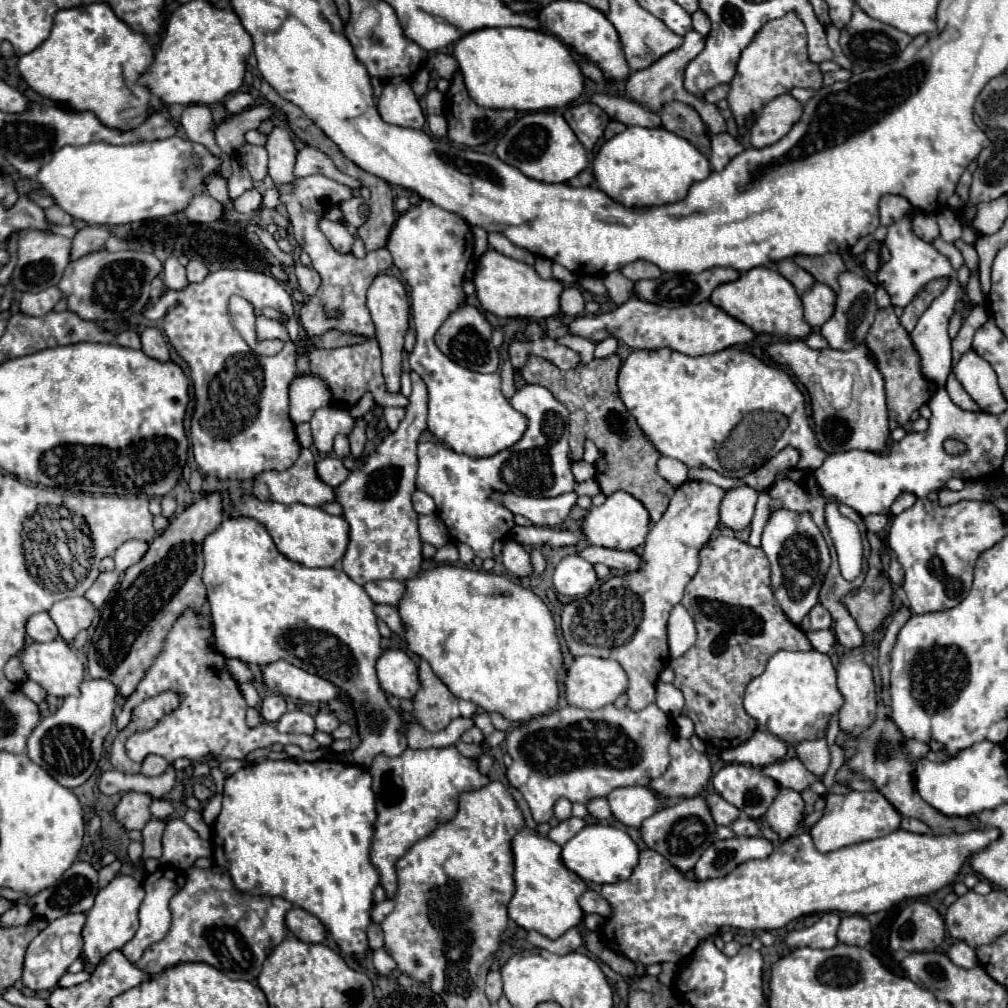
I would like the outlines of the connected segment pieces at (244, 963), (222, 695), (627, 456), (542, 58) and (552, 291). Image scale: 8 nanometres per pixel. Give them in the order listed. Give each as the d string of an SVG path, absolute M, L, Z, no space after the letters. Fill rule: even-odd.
M190 867L186 885L170 899L172 925L168 935L148 947L136 961L136 967L148 975L154 975L178 963L204 961L226 973L230 979L254 983L262 971L266 951L272 951L272 947L284 939L284 915L288 909L292 909L292 903L282 897L262 897L262 901L266 903L264 919L250 907L252 897L244 897L234 891L230 875L224 871L224 867Z
M186 611L170 629L162 653L152 663L152 667L148 669L148 673L144 675L136 691L122 705L122 711L116 717L116 725L118 729L124 729L130 723L130 711L134 709L134 703L140 703L150 695L146 691L174 689L184 695L184 701L174 713L164 717L154 729L130 735L126 741L128 757L136 763L142 763L146 755L154 753L164 757L168 763L174 763L180 757L188 757L196 761L206 755L244 759L248 753L262 747L270 747L274 743L282 743L282 745L292 743L302 747L304 751L318 749L320 745L310 735L282 735L270 723L260 723L256 729L250 729L246 725L248 705L238 691L238 683L232 679L232 675L226 669L224 655L208 647L206 641L210 633L212 633L210 623L202 615L196 615L192 611Z
M610 355L606 359L594 359L592 363L570 371L560 371L546 359L530 357L520 375L526 383L546 387L560 403L566 405L566 409L570 411L570 447L572 441L590 439L596 443L600 459L594 463L594 467L596 467L596 481L600 483L602 493L604 495L616 491L630 493L648 509L650 525L654 525L664 515L674 495L674 487L658 475L656 461L660 453L644 437L642 429L636 425L634 417L628 415L624 403L618 397L618 387L616 387L618 369L620 369L618 355ZM600 461L616 461L616 463L600 467Z
M492 27L464 35L454 57L470 97L480 107L542 111L560 109L584 93L586 77L570 49L554 35L526 27Z
M498 231L488 233L488 243L492 249L488 249L480 257L474 271L474 285L476 285L476 295L480 305L500 319L510 319L510 317L546 319L550 315L558 315L560 313L558 301L564 287L556 279L538 277L538 273L532 267L536 255L532 255L530 251L524 251L522 247L516 247L510 239L506 239Z

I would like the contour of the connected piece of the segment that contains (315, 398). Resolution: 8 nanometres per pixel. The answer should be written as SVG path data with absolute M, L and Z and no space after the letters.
M298 375L290 383L290 417L294 423L310 421L312 413L332 403L332 393L326 381L318 375Z

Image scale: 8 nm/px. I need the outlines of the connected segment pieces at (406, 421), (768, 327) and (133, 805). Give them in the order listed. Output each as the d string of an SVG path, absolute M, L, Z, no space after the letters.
M410 371L410 377L412 395L400 427L380 441L374 453L366 457L362 469L352 469L348 479L336 487L336 501L342 505L342 515L350 525L350 543L342 559L342 571L360 585L378 579L406 581L416 575L424 563L418 513L412 509L410 497L412 491L416 491L416 445L420 433L426 429L428 399L420 375Z
M754 267L752 271L742 273L740 279L716 287L710 301L722 311L726 311L730 317L750 327L756 335L766 333L778 339L804 341L812 331L812 327L808 327L808 323L804 321L802 299L798 291L792 287L792 283L788 283L788 279L784 279L776 269L770 267Z
M128 791L114 809L116 819L126 829L142 829L152 817L150 815L150 803L152 803L152 795Z

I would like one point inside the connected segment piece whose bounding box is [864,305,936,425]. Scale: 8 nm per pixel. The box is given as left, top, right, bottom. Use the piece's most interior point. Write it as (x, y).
(889, 344)

